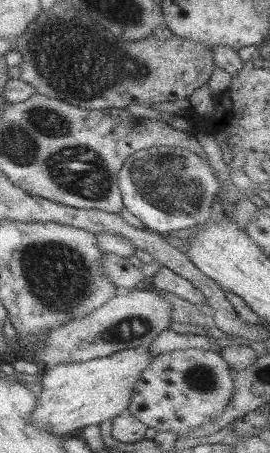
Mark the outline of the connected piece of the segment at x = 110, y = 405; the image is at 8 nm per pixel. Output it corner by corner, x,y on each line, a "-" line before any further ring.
147,346
128,348
111,356
86,362
72,362
48,368
36,384
38,392
36,409
30,422
36,427
58,436
67,436
72,430
99,425
126,412
131,403
134,385
150,366
155,354

